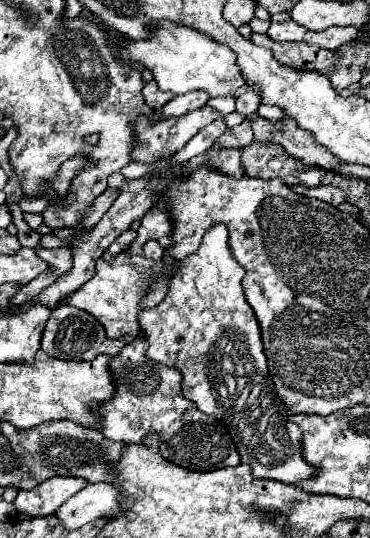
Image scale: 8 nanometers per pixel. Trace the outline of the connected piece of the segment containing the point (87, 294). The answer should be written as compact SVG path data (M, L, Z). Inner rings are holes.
M119 253L111 261L97 259L95 275L79 291L65 297L65 303L91 313L105 327L109 339L123 337L125 343L131 343L137 339L137 333L141 331L137 323L137 313L141 311L139 303L147 295L155 275L159 275L161 271L163 271L163 261L153 261L147 259L145 255Z

